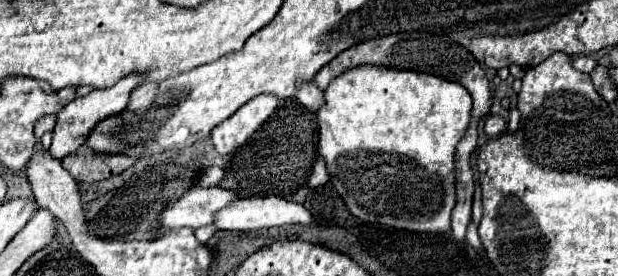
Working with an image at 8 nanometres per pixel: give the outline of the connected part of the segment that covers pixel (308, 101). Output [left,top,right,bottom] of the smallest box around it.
[294,81,324,111]

